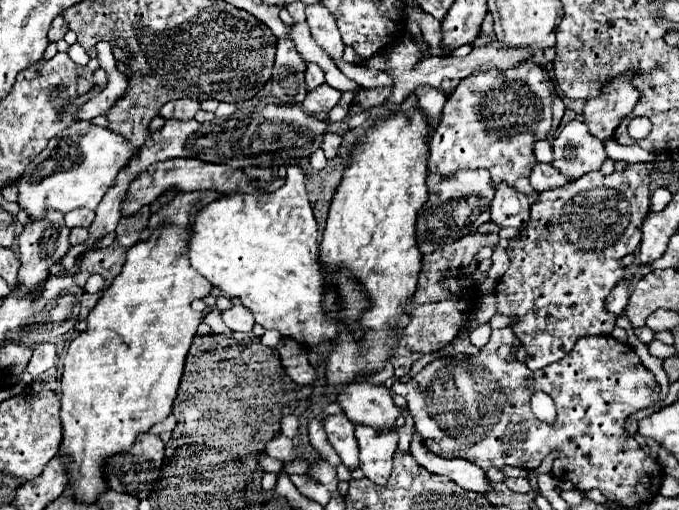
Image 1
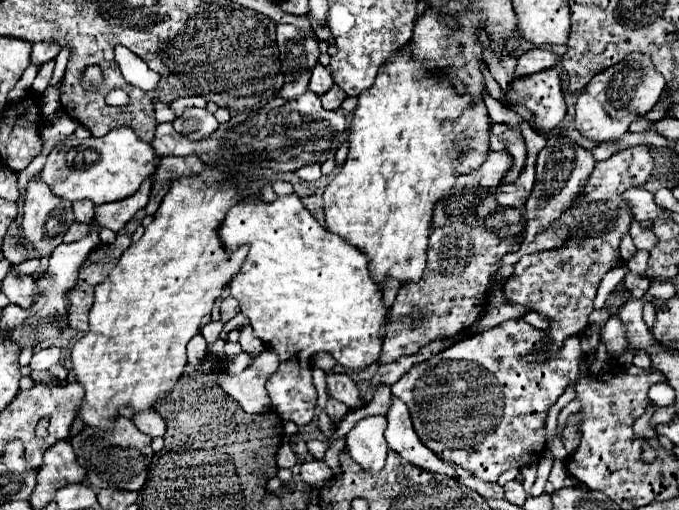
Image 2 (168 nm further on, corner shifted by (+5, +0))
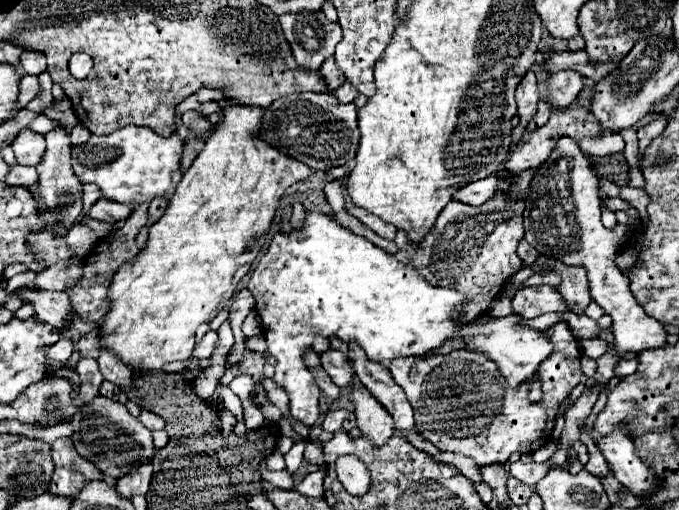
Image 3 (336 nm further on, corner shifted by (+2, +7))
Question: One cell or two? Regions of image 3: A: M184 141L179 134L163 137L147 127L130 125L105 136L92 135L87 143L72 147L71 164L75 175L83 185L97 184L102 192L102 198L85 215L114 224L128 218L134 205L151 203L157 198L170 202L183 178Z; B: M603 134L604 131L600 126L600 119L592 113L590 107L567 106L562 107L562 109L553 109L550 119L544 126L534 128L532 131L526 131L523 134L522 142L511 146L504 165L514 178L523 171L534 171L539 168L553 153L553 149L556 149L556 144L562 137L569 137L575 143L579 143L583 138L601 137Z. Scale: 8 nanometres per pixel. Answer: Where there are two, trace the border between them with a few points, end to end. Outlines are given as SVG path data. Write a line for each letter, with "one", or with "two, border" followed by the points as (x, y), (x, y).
A: two, border (102, 197), (118, 201), (133, 205)
B: one

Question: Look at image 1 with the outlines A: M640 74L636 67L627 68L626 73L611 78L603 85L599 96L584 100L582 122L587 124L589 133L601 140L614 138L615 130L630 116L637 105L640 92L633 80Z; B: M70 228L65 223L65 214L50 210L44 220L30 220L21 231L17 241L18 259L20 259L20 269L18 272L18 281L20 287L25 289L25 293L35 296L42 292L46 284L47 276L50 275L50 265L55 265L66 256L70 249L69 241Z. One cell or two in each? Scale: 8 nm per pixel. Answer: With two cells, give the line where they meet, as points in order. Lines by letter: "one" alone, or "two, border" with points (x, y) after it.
A: one
B: one

